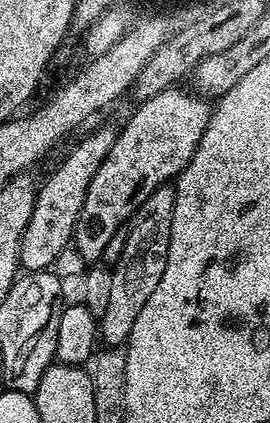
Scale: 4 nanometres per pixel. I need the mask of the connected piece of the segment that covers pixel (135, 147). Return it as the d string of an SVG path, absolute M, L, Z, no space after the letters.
M180 86L163 89L163 93L155 93L155 97L140 100L136 104L133 116L126 121L117 132L115 145L103 157L103 165L99 165L99 170L87 185L87 197L83 201L83 209L77 218L77 228L73 230L72 246L77 246L77 251L85 259L100 260L103 249L107 246L107 241L114 236L115 231L126 226L133 214L147 201L155 189L166 186L170 181L176 180L181 170L195 157L195 149L199 149L199 141L209 124L211 107L202 96L186 89L181 91Z

